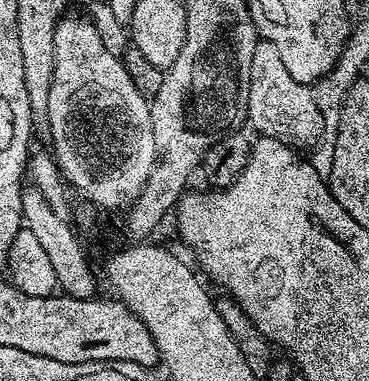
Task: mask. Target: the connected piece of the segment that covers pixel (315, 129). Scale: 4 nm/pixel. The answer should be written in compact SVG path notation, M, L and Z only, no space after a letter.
M260 39L253 49L253 69L251 70L251 92L247 114L250 122L255 122L260 136L276 139L288 145L298 144L299 135L318 137L323 131L321 109L317 109L315 92L310 86L297 81L285 69L277 45L268 39Z

